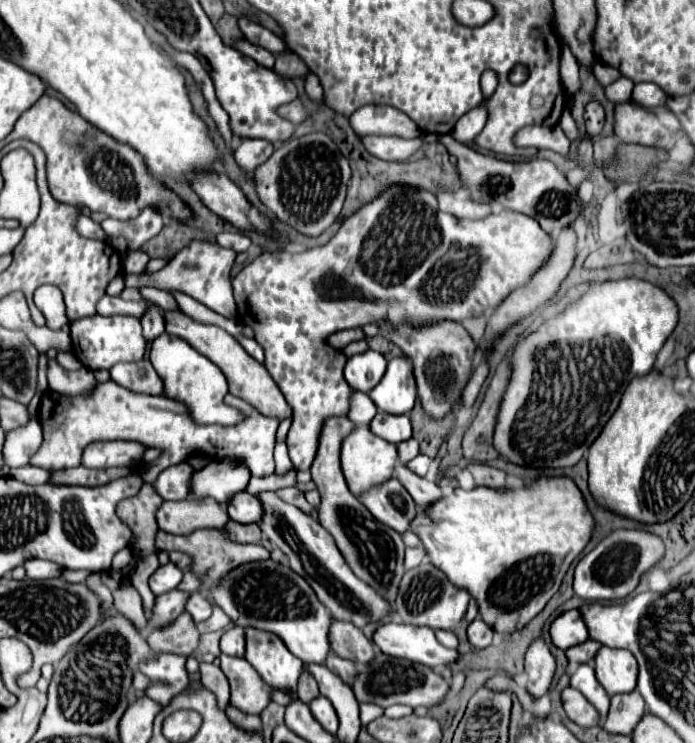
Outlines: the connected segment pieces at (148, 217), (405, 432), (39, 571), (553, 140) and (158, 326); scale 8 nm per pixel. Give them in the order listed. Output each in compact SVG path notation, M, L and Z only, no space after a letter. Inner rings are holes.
M146 207L142 215L134 221L120 223L114 219L104 219L100 223L106 235L124 235L128 239L128 247L142 247L146 241L156 237L164 227L164 217L156 207Z
M380 411L372 419L370 429L390 443L402 443L412 437L412 423L408 415L390 415Z
M30 559L24 563L24 569L30 579L50 579L62 575L62 569L56 563L44 559Z
M560 125L554 127L524 127L516 133L516 145L520 147L536 147L536 149L552 149L562 155L568 153L570 141L560 129Z
M154 303L148 305L144 317L142 317L142 329L144 329L144 337L148 341L154 341L156 337L160 337L164 333L164 317L162 317L162 309Z

